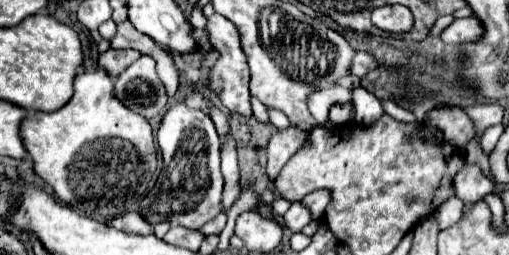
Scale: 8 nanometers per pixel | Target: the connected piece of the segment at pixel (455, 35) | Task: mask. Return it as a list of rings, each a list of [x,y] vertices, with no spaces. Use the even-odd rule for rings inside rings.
[[[469,16],[469,18],[455,20],[449,28],[445,28],[441,40],[445,44],[473,44],[483,38],[483,32],[485,28],[481,20],[477,16]]]

